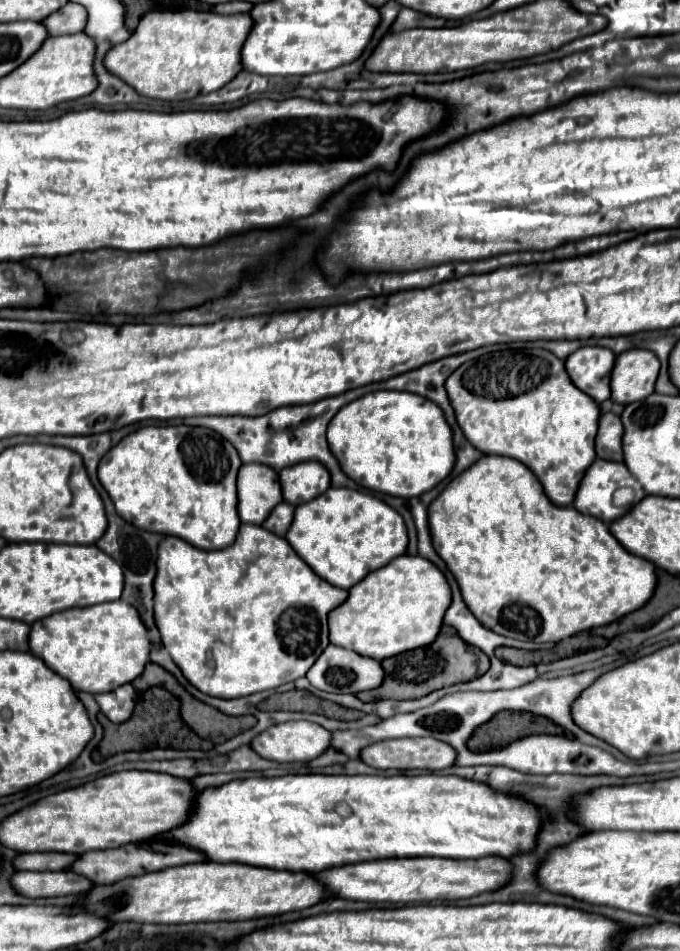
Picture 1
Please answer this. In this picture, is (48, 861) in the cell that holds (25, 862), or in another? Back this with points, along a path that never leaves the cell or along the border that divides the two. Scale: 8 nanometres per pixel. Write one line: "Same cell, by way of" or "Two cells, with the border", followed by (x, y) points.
Same cell, by way of (36, 861)

